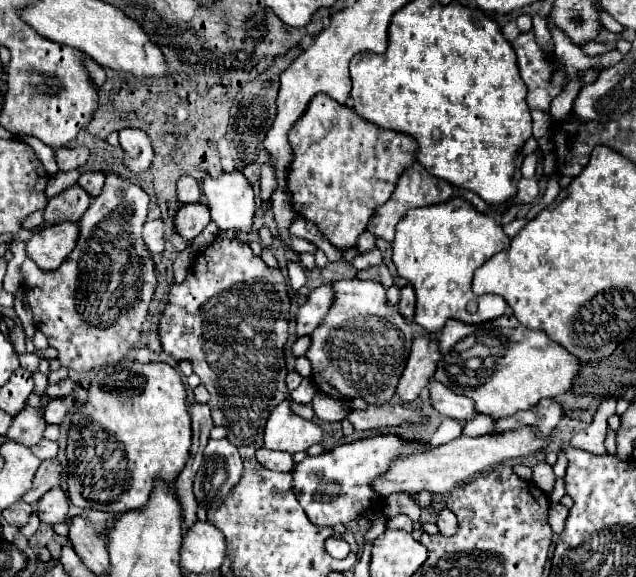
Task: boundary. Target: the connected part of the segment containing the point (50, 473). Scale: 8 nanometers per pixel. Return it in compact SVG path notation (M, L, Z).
M56 458L46 460L46 462L42 462L40 468L36 470L34 488L30 488L22 500L28 502L28 504L36 504L38 498L40 498L46 490L50 490L50 488L54 488L54 486L58 486L58 484L60 484L60 464L58 464Z

